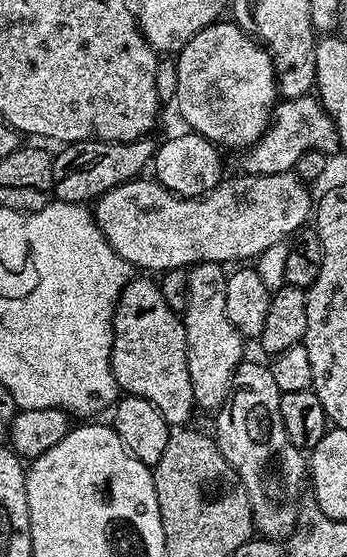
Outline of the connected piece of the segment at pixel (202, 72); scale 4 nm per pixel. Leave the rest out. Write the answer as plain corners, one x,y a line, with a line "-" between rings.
220,19
197,31
197,35
193,35
193,39
189,39
189,43
178,50
175,66
177,95
174,104
179,105
179,113
188,130
200,133
205,139
214,141
216,146
232,145
238,151
250,150
251,146
259,142
259,136
271,123
277,104
277,86
271,57
256,38
244,33
234,20

